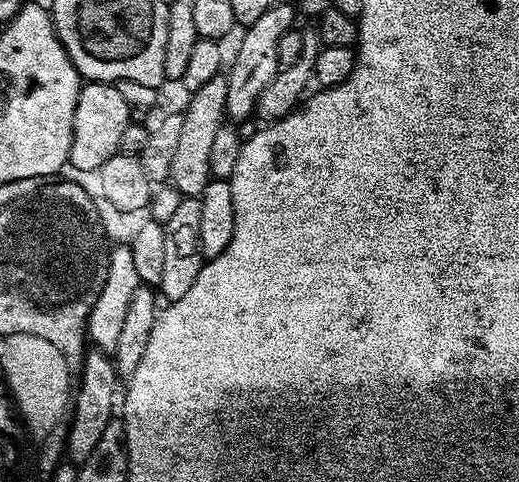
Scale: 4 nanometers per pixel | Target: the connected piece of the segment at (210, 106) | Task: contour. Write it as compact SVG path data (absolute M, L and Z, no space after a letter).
M219 73L209 80L209 84L201 84L187 102L187 110L182 111L181 137L177 144L177 153L173 156L170 185L184 196L199 196L203 189L213 182L209 168L209 148L217 137L219 129L225 125L227 113L227 74Z

